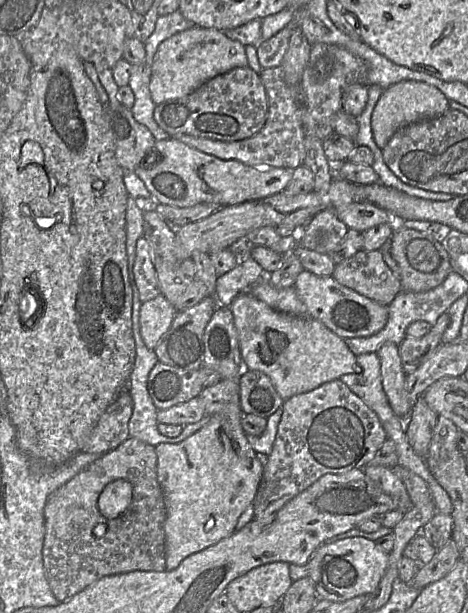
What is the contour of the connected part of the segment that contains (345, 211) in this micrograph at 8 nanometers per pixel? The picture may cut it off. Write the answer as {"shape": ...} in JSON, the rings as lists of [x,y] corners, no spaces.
{"shape":[[[369,202],[351,203],[336,210],[339,219],[349,229],[361,232],[379,224],[395,222],[391,213]]]}

